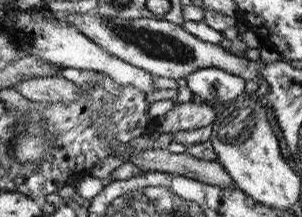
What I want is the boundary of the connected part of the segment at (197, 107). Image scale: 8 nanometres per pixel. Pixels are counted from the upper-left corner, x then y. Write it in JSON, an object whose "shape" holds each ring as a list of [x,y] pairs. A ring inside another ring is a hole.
{"shape":[[[205,102],[175,103],[159,121],[163,133],[200,129],[210,125],[215,117],[211,105]]]}

